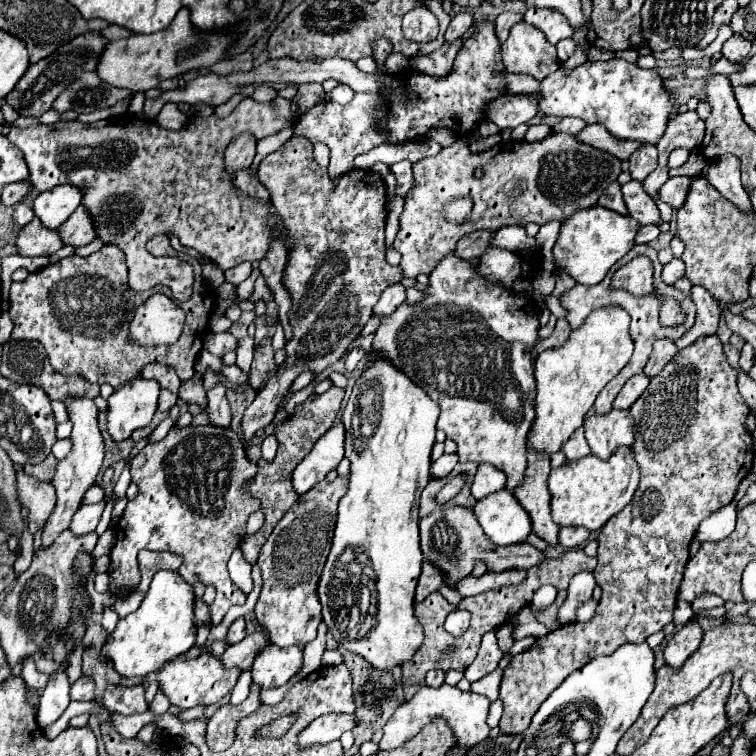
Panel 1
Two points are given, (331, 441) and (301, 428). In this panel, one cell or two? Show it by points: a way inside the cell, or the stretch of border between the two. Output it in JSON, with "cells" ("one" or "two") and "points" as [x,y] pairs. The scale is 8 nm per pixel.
{"cells":"two","points":[[299,497],[294,492],[294,487],[292,486],[292,472],[312,451],[316,442],[336,422]]}

